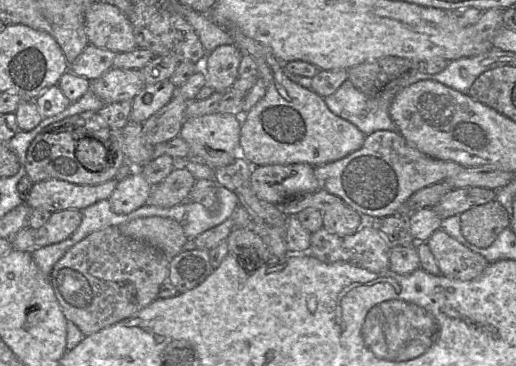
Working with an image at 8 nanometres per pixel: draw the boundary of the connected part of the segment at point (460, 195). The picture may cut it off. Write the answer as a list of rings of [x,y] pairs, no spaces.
[[[482,187],[452,189],[433,207],[441,219],[446,219],[496,199],[496,190]]]

